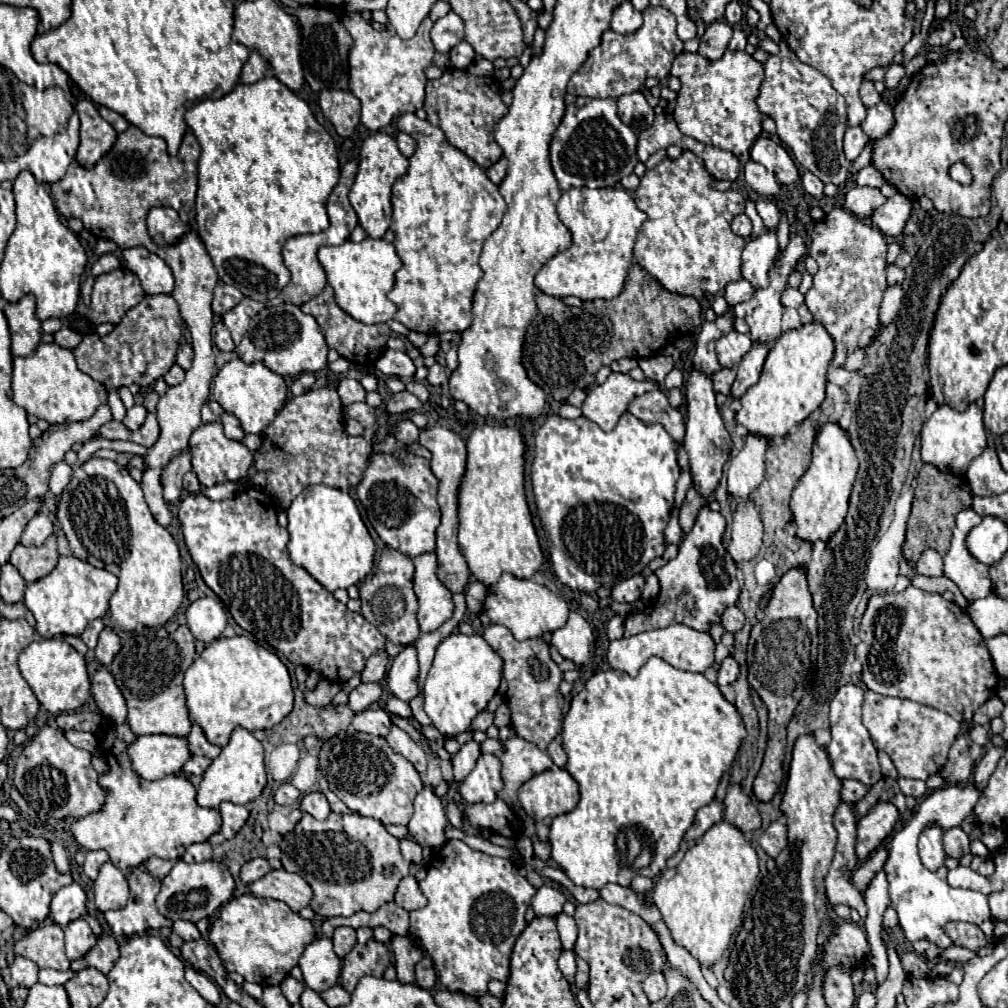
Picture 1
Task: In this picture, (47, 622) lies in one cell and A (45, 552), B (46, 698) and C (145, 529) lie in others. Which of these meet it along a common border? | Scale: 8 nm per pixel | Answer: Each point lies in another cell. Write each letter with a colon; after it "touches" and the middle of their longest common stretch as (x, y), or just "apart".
A: touches (46, 574)
B: touches (48, 638)
C: touches (103, 568)

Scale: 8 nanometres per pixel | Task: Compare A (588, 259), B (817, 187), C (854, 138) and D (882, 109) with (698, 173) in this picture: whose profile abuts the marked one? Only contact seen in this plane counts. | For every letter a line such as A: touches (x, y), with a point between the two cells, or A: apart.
A: touches (640, 226)
B: apart
C: apart
D: apart

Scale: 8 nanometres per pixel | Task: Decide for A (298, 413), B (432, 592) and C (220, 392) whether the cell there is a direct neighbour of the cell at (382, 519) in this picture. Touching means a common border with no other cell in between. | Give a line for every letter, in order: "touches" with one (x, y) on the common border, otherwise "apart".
A: touches (364, 470)
B: touches (423, 552)
C: apart

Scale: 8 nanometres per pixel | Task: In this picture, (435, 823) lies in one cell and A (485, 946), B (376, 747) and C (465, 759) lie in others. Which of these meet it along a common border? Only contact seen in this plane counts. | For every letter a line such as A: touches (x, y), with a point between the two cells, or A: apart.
A: touches (441, 847)
B: touches (412, 805)
C: apart

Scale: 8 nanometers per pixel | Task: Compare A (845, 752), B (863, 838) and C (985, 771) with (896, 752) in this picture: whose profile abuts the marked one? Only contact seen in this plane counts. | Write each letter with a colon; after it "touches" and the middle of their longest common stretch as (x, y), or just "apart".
A: touches (863, 722)
B: apart
C: apart

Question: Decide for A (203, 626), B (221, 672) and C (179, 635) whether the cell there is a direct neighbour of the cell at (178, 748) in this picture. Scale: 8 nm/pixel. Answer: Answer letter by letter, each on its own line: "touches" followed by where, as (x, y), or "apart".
A: apart
B: apart
C: touches (162, 733)

